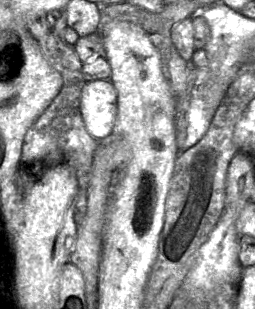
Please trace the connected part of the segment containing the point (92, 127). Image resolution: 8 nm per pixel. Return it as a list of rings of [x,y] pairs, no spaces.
[[[110,80],[85,83],[80,110],[88,133],[98,141],[107,141],[117,115],[117,92]]]

